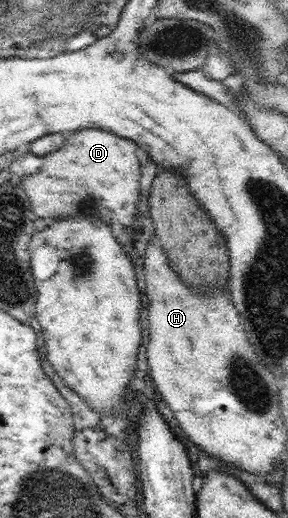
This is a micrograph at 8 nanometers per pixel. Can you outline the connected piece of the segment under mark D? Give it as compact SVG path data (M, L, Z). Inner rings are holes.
M82 128L68 134L67 138L61 148L45 155L43 166L37 173L22 180L35 216L95 216L107 222L117 218L124 228L128 227L137 214L139 202L141 164L137 158L137 146L131 140L103 129ZM79 202L93 202L93 206L79 206Z

